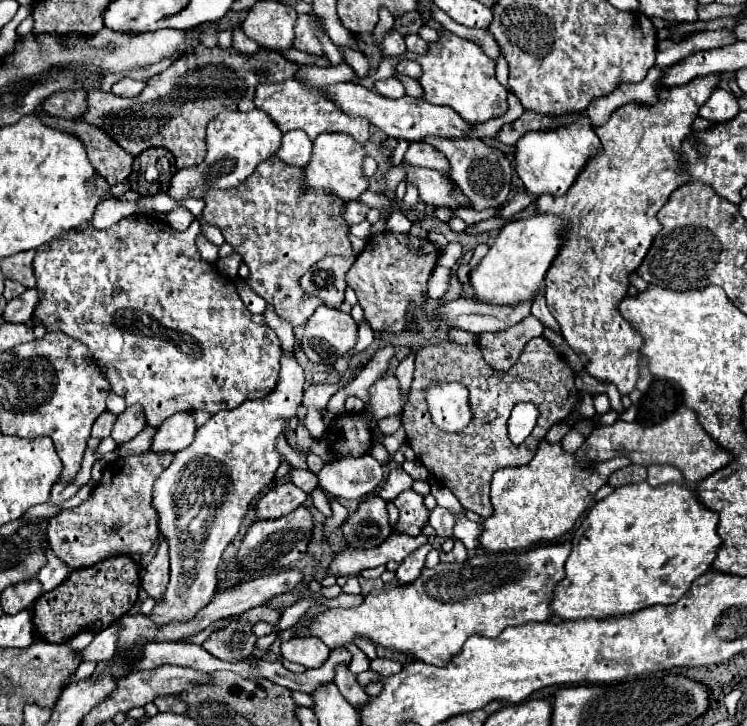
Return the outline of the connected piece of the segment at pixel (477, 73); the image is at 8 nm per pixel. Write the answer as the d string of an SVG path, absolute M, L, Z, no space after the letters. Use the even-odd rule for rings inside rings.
M440 29L438 35L440 35L438 41L428 43L428 51L424 55L405 52L393 58L383 57L373 76L354 79L352 82L372 89L376 81L391 77L402 59L410 59L422 67L422 75L418 77L418 83L422 85L424 99L428 103L448 105L458 115L462 115L462 119L466 119L468 123L484 123L492 117L504 115L508 109L508 103L506 103L508 89L504 85L500 85L496 75L494 75L494 67L496 67L494 59L488 57L482 51L482 47L470 39L462 39L462 37L458 37L446 29Z

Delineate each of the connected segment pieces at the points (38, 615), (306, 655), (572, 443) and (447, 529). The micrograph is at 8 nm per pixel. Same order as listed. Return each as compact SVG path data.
M130 555L108 557L92 567L74 569L68 579L54 591L40 595L34 603L36 635L50 643L66 643L80 631L88 629L90 621L100 619L102 627L110 627L116 619L126 615L138 599L140 565Z
M294 637L282 643L282 657L292 663L300 663L308 669L320 667L328 659L328 655L330 655L330 649L320 639Z
M570 431L570 433L562 439L562 449L564 449L566 453L574 453L574 451L582 445L582 441L584 441L584 437L582 437L580 433Z
M436 507L432 513L430 513L430 521L428 521L436 535L440 537L450 537L452 535L452 527L454 527L454 517L448 509L442 509L442 507Z

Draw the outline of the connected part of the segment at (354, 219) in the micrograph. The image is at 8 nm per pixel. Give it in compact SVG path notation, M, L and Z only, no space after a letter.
M350 201L344 205L344 219L348 225L354 225L354 223L360 223L366 219L366 213L368 213L368 205L364 203L358 203L358 201Z

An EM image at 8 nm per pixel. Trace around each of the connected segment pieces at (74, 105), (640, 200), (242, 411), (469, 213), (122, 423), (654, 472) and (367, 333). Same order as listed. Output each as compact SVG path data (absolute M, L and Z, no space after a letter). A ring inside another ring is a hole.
M86 91L54 93L42 103L42 109L58 119L78 119L86 111Z
M718 75L696 77L694 81L690 81L690 83L686 83L686 85L662 89L662 91L660 91L660 101L658 101L654 107L642 107L642 105L626 105L626 107L620 107L618 111L614 111L614 115L610 115L610 119L608 119L602 127L596 127L596 135L600 137L600 143L602 143L604 153L598 155L598 157L594 157L594 159L590 159L590 163L588 163L586 169L578 175L576 183L570 187L570 191L566 191L566 195L562 195L562 197L548 197L548 195L542 195L542 197L536 201L536 215L552 213L552 215L556 215L558 219L564 221L562 247L560 247L558 255L554 257L554 263L550 265L548 275L546 275L546 289L544 289L544 295L546 295L548 309L550 309L550 313L554 315L554 319L558 321L560 331L562 331L562 337L566 339L566 343L568 343L574 351L578 351L578 357L580 357L584 369L588 371L588 375L592 375L594 379L598 379L598 381L602 381L602 383L614 385L614 387L620 391L622 397L624 397L624 395L630 395L630 393L634 391L634 387L636 387L636 379L638 379L638 361L640 361L638 351L640 351L640 345L642 345L642 337L622 319L622 315L618 313L618 303L624 299L624 295L626 295L626 291L628 291L628 273L632 273L632 271L638 269L638 265L642 263L646 251L648 251L650 245L652 245L652 239L654 239L656 233L660 231L660 223L658 223L658 219L656 219L656 213L658 213L658 211L662 209L662 205L668 201L670 193L672 193L674 189L678 189L680 185L684 185L684 183L690 179L684 171L680 171L680 159L678 159L678 157L680 157L680 145L682 145L682 141L692 133L690 125L692 125L692 121L696 119L700 105L702 105L702 103L708 99L708 95L714 91L716 83L718 83Z
M282 357L280 365L280 383L270 395L246 401L234 411L220 411L212 415L208 423L204 423L196 431L194 441L184 451L178 451L174 455L172 465L154 483L152 507L158 513L160 535L170 545L170 583L166 589L166 597L162 603L156 603L154 611L150 613L156 623L188 621L198 609L210 603L218 589L216 569L226 545L236 537L252 501L262 493L268 483L272 483L274 473L282 463L282 457L274 451L274 441L282 433L282 419L290 419L292 415L296 415L296 407L302 403L304 371L292 357Z
M460 207L452 210L452 216L460 217L467 225L478 223L480 221L490 219L494 215L496 209L484 209L484 211L476 211L473 208L466 209Z
M130 405L130 407L126 407L124 413L118 415L114 429L112 429L112 437L118 445L126 443L126 441L134 439L134 435L138 435L138 431L142 431L142 427L146 427L144 409L140 405Z
M652 465L652 467L648 467L648 479L646 481L650 485L666 485L666 483L684 485L684 475L672 465Z
M362 319L362 321L358 323L358 347L354 347L354 353L364 351L364 349L374 341L374 331L370 331L368 325L370 325L370 323L366 323L366 319Z

